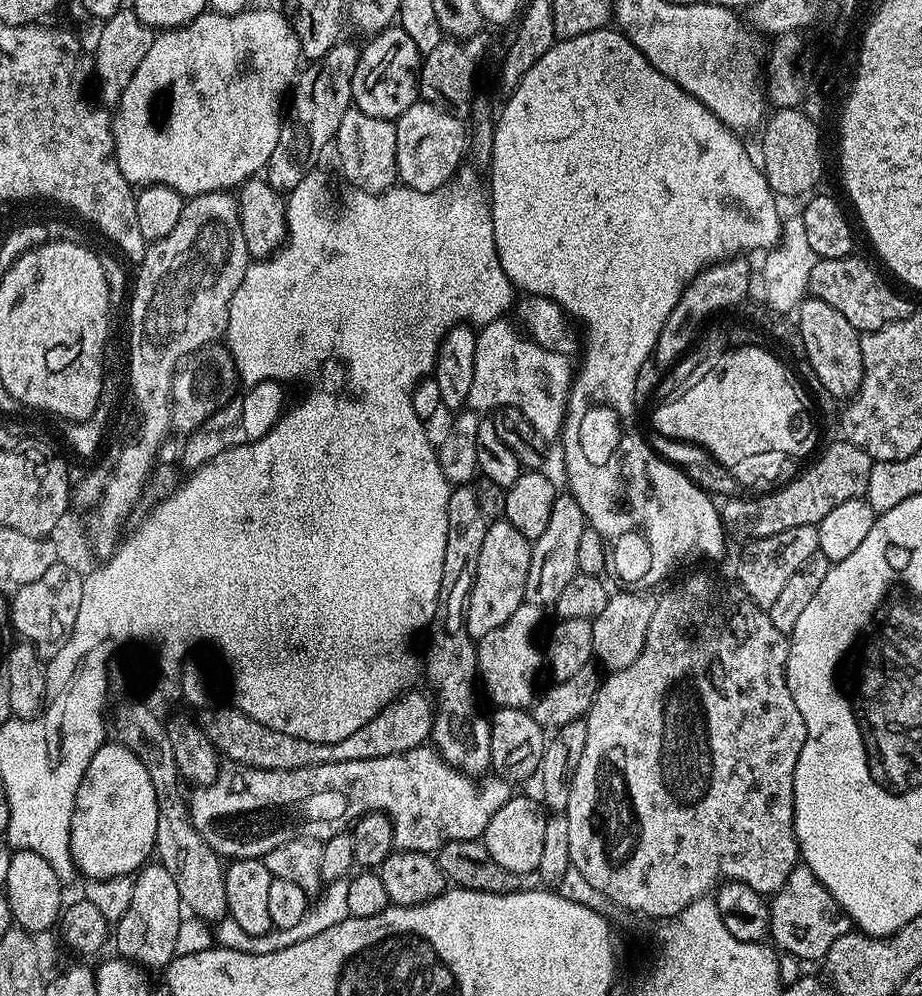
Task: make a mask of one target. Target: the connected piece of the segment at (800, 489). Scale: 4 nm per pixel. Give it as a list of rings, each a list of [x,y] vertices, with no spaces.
[[[851,442],[832,444],[804,473],[802,471],[791,480],[781,483],[777,492],[764,496],[761,500],[740,500],[728,498],[722,504],[722,523],[740,542],[766,538],[778,534],[778,530],[790,530],[790,526],[819,524],[834,506],[842,506],[847,500],[861,499],[868,491],[870,472],[873,466],[871,456]]]

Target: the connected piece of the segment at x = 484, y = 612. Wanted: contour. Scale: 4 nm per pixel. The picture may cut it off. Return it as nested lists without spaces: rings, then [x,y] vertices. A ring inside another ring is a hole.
[[[498,519],[489,523],[486,538],[482,538],[482,551],[478,553],[472,593],[468,595],[466,627],[469,637],[479,638],[490,634],[490,630],[502,626],[502,622],[506,622],[506,618],[510,618],[510,614],[525,603],[526,574],[530,570],[531,557],[530,541],[518,534],[508,520]]]

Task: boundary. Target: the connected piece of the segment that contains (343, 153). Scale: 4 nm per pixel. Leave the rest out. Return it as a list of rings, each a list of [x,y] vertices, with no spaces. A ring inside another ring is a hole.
[[[356,107],[349,108],[336,131],[334,149],[340,155],[340,168],[353,189],[361,192],[386,192],[397,183],[396,126],[391,120],[370,118]]]

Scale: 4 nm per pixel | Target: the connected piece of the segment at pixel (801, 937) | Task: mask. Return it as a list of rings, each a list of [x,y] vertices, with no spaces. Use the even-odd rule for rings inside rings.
[[[806,866],[793,868],[790,878],[786,878],[784,885],[774,893],[768,904],[768,931],[771,943],[781,953],[789,952],[800,960],[823,961],[830,946],[834,946],[838,937],[849,931],[849,928],[849,921],[840,903]]]

